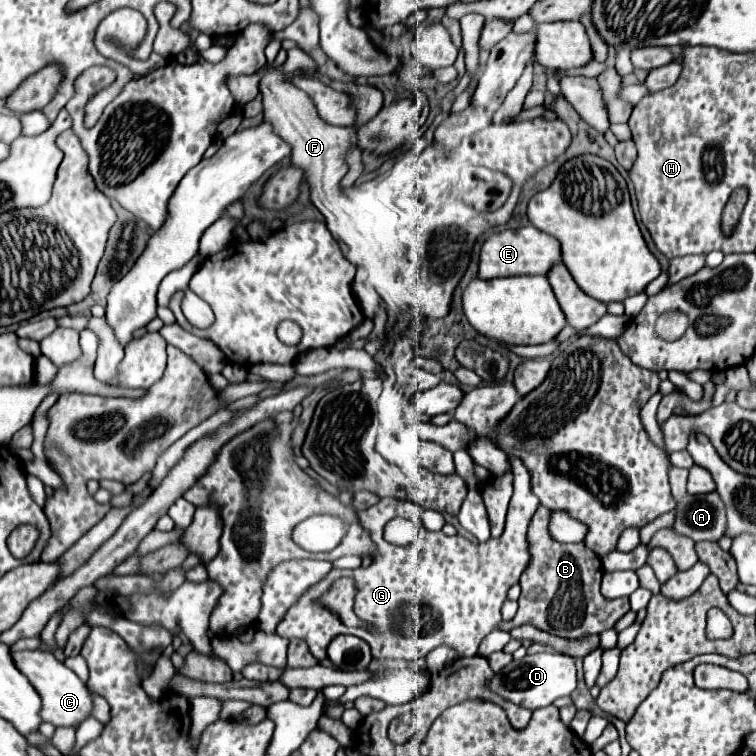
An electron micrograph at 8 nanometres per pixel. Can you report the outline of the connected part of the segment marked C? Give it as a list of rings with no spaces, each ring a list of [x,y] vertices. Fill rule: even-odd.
[[[23,650],[23,652],[11,652],[11,658],[15,660],[15,666],[29,678],[31,686],[41,696],[43,708],[39,710],[39,716],[45,722],[51,722],[53,726],[69,726],[81,724],[85,718],[91,716],[91,692],[89,688],[77,678],[73,670],[69,670],[65,664],[57,662],[51,652],[39,650]]]

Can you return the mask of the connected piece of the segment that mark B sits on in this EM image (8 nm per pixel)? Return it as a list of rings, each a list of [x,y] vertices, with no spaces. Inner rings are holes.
[[[541,506],[533,518],[533,524],[529,524],[529,532],[527,532],[527,540],[529,540],[529,552],[531,552],[531,564],[523,570],[521,576],[521,596],[519,596],[519,610],[515,614],[513,620],[503,622],[499,626],[499,630],[509,632],[509,628],[517,628],[523,624],[531,624],[543,632],[561,636],[561,638],[583,638],[583,636],[591,636],[591,634],[601,634],[607,628],[613,628],[629,610],[629,598],[615,598],[615,600],[607,600],[603,598],[603,594],[599,592],[599,584],[601,584],[601,572],[603,572],[603,564],[601,558],[595,556],[593,550],[589,550],[585,544],[559,544],[555,540],[551,540],[549,532],[549,510],[545,506]]]

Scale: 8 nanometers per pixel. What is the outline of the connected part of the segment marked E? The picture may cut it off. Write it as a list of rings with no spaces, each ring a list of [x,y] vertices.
[[[525,226],[525,228],[517,228],[517,230],[503,230],[497,234],[491,234],[479,252],[479,278],[483,280],[491,280],[491,278],[499,278],[499,276],[521,276],[521,274],[547,274],[549,268],[559,260],[561,256],[561,248],[559,242],[533,228],[533,226]]]

